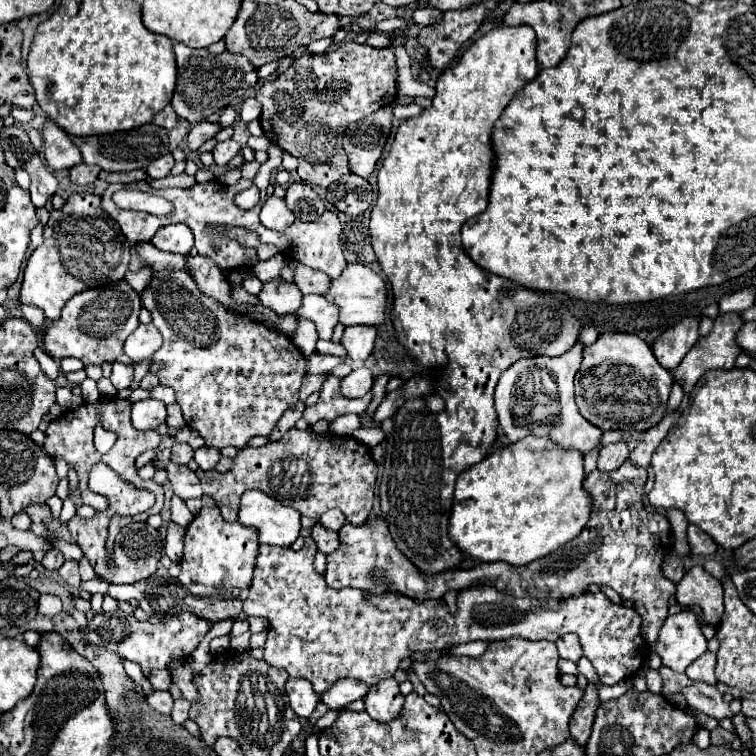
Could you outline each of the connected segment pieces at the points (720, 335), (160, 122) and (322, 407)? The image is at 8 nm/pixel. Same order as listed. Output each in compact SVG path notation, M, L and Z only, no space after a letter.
M728 313L728 315L718 315L718 317L716 317L714 329L710 331L710 335L698 339L696 347L692 347L692 351L688 351L688 355L682 359L680 367L676 367L676 371L672 371L674 381L682 385L684 395L690 395L690 393L692 393L696 381L698 381L706 371L710 371L710 369L724 369L724 371L728 371L728 369L734 367L734 361L736 361L738 353L742 353L740 347L736 347L736 341L734 341L736 329L740 329L740 327L742 327L742 319L740 319L738 313Z
M168 105L168 107L164 107L160 113L156 113L156 117L154 117L154 123L158 125L158 127L164 127L164 129L174 129L174 125L178 123L178 119L176 119L176 113L174 113L174 109Z
M328 377L320 389L320 399L316 405L306 407L304 411L304 421L308 425L314 425L316 421L324 419L332 423L340 415L356 413L362 415L370 403L370 393L360 399L348 399L340 393L340 379L338 377Z

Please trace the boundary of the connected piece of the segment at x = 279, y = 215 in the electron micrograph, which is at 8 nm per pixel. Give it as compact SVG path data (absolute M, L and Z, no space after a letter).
M272 195L272 197L268 197L268 201L264 203L264 207L260 211L260 221L268 229L284 231L294 221L294 213L286 207L286 203L282 199Z

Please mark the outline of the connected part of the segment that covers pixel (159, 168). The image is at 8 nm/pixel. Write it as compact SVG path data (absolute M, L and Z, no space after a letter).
M166 153L166 155L158 157L158 159L154 159L154 161L146 167L146 173L148 173L148 177L152 177L152 179L162 179L162 177L166 177L166 175L170 173L172 167L174 167L174 159L172 159L170 153Z

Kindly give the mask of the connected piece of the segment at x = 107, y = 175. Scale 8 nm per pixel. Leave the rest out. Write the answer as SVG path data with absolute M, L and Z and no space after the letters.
M142 169L130 171L130 172L108 172L100 171L98 179L106 181L109 184L129 184L133 182L138 182L145 178L145 171Z

